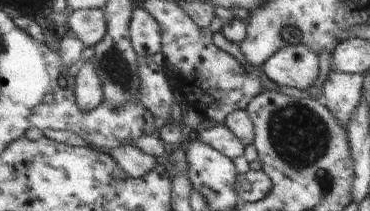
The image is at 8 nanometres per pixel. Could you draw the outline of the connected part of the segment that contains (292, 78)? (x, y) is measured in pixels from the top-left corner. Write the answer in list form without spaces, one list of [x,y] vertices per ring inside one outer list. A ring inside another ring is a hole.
[[[300,43],[296,47],[288,45],[276,53],[262,71],[278,87],[294,87],[298,91],[308,89],[316,83],[320,73],[320,57],[312,45]]]

